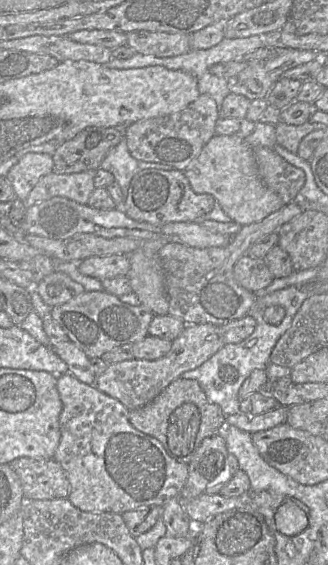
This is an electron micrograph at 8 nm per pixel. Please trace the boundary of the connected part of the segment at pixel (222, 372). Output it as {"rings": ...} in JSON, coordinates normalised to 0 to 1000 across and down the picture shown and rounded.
{"rings":[[[777,540],[756,558],[765,558],[780,566],[777,584],[756,598],[732,607],[683,609],[616,646],[552,664],[564,671],[598,673],[631,706],[643,713],[665,717],[686,736],[716,735],[732,729],[726,696],[738,680],[771,655],[814,651],[838,609],[887,575],[878,550],[848,575],[817,573],[799,552],[777,545]]]}

